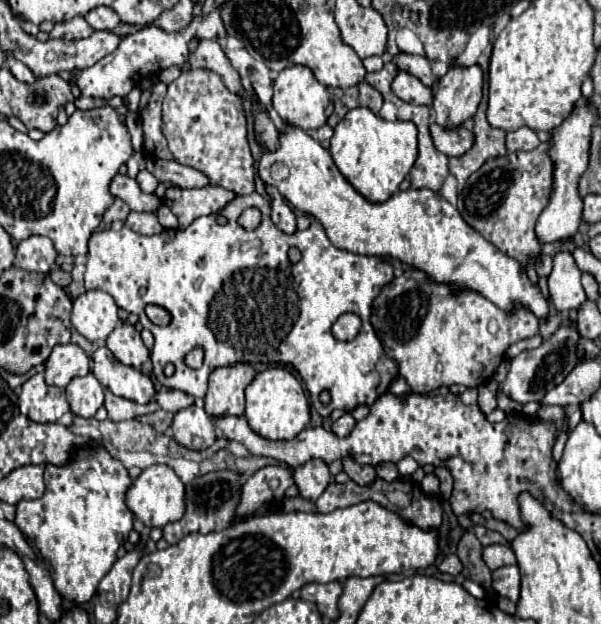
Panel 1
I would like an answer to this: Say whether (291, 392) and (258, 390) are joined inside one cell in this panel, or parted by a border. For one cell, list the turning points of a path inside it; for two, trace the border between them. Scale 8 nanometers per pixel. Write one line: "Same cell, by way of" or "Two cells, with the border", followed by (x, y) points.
Same cell, by way of (256, 393)

